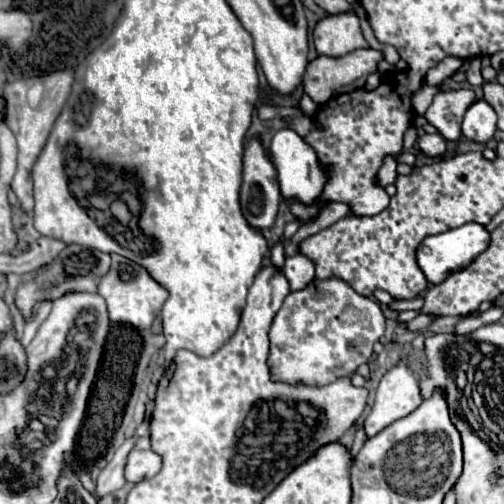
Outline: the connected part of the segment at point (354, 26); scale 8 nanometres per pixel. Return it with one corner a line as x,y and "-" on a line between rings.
355,14
325,16
313,30
313,44
319,56
339,58
357,48
367,48
359,18

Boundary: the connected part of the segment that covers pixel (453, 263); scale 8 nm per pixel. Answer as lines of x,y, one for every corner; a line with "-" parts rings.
469,222
459,228
447,230
443,234
427,236
417,250
417,262
431,284
441,284
451,272
459,272
459,270
467,268
467,264
471,264
471,260
475,260
475,256
479,256
481,252
487,250
489,242
491,242
489,230
483,224

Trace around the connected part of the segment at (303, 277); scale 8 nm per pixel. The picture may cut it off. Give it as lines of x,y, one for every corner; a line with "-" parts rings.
295,254
293,258
287,258
287,260
285,260
283,274
287,276
287,282
289,282
291,292
297,292
299,288
305,288
307,284
313,282
315,264
313,264
307,256

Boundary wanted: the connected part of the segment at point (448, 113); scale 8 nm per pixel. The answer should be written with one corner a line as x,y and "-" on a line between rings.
471,88
459,90
439,90
433,96
431,106
423,114
425,120
437,128
437,132
449,140
457,142
461,138
461,122
471,104
475,104
477,94

